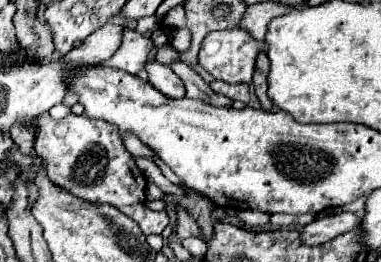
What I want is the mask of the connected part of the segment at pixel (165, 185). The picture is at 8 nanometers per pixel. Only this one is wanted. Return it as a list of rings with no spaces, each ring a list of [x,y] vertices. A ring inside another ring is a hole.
[[[136,159],[136,165],[142,169],[142,173],[146,175],[146,179],[152,181],[152,183],[156,183],[164,193],[176,195],[176,197],[182,197],[182,195],[184,195],[184,189],[178,187],[178,185],[172,185],[172,183],[162,175],[162,171],[160,171],[160,167],[158,167],[156,163],[152,163],[152,161],[148,161],[148,159]]]

